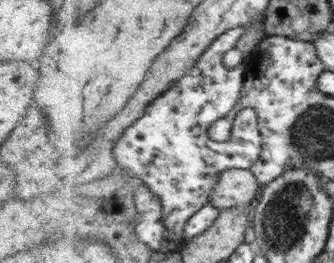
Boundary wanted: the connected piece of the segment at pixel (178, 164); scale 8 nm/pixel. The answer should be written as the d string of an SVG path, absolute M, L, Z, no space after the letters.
M239 27L230 29L219 36L200 57L192 71L168 92L160 95L148 107L148 112L125 132L121 141L117 142L115 153L117 153L119 167L128 171L128 175L142 180L151 187L153 193L157 194L157 198L161 198L161 206L165 207L165 228L178 241L188 241L185 226L192 220L194 214L211 204L212 192L219 182L220 173L228 169L252 168L260 160L264 149L264 145L261 145L262 133L258 126L258 113L253 108L242 109L236 114L229 141L213 141L208 132L212 123L225 117L233 109L233 105L239 99L239 93L245 92L241 87L248 77L248 66L245 63L240 63L235 67L223 66L223 55L235 49L235 45L240 43L245 32L245 28Z

